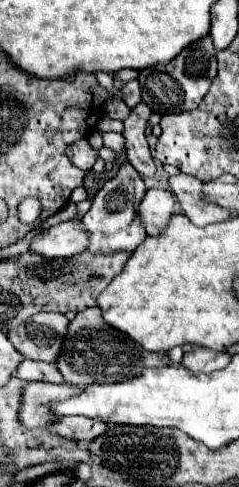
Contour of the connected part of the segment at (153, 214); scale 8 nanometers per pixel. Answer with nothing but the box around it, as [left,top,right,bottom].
[138,189,174,235]

